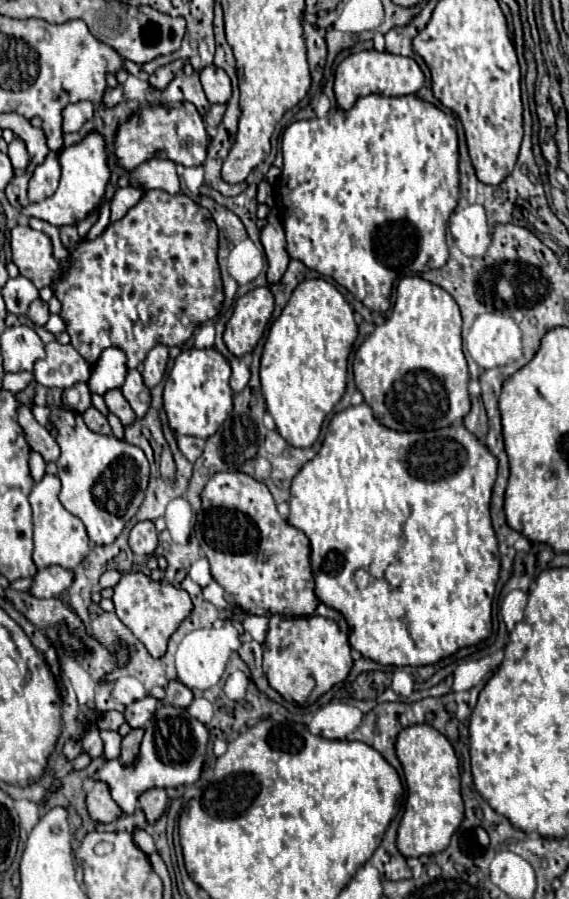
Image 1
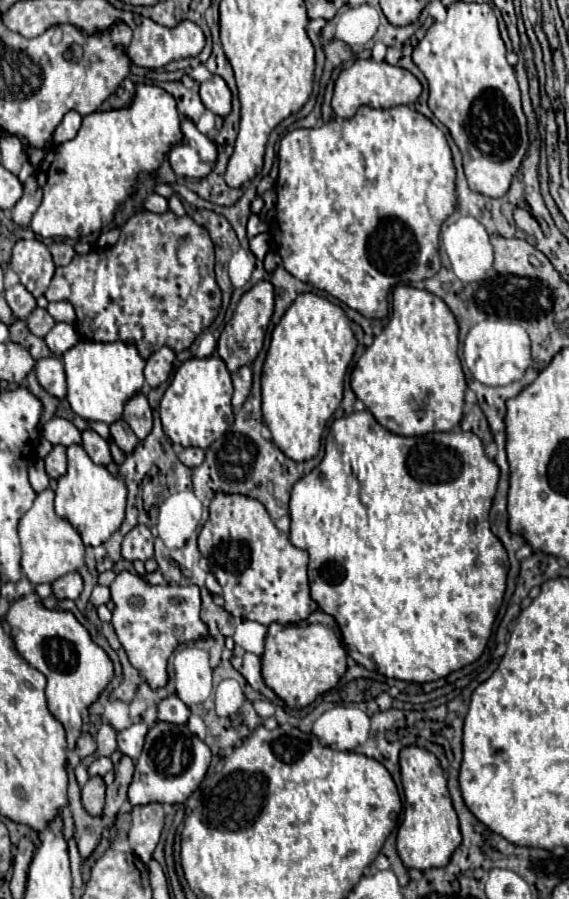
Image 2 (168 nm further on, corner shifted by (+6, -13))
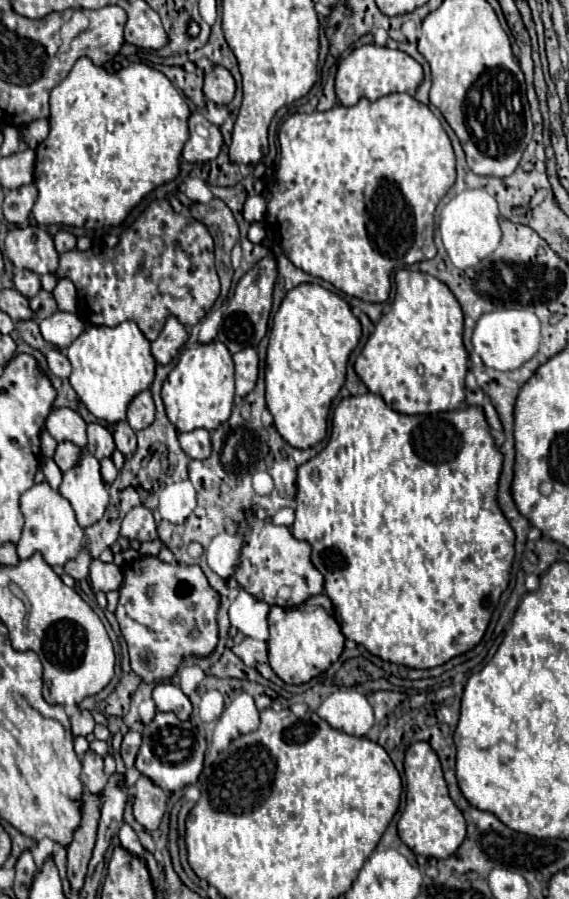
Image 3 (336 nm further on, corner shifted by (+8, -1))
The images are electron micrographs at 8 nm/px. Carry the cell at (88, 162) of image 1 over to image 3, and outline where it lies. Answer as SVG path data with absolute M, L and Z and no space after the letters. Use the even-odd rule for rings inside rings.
M87 57L79 59L67 79L51 91L51 131L35 149L35 185L39 197L31 213L37 223L85 229L123 223L129 211L151 189L175 179L181 149L189 139L187 117L189 107L183 95L161 71L143 63L131 63L117 73L107 73L103 67L95 67Z

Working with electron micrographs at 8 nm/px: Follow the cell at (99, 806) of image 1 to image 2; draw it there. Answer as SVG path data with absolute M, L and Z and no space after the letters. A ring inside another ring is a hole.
M99 775L91 777L85 783L85 787L81 787L81 797L83 797L83 807L91 815L99 815L103 811L103 805L105 805L105 783L103 783L103 777L99 777Z

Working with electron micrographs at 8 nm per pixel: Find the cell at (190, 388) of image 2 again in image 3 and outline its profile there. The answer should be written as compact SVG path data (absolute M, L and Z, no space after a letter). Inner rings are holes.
M211 341L207 345L187 347L163 383L163 403L169 421L177 427L177 431L193 431L193 429L217 429L223 421L229 419L233 409L233 357L221 341Z

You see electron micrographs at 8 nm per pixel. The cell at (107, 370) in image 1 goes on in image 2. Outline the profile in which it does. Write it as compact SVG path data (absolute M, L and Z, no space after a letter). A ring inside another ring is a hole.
M81 341L63 355L63 365L67 373L67 401L85 421L103 421L107 425L119 421L123 417L125 403L133 395L141 393L145 383L145 359L139 355L133 343Z

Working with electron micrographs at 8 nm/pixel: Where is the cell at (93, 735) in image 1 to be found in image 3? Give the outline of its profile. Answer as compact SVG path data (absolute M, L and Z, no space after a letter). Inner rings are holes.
M87 709L73 711L73 715L71 715L71 731L73 731L75 737L77 735L87 737L89 733L93 733L93 727L95 727L95 721L93 721L93 717L91 717L91 713Z

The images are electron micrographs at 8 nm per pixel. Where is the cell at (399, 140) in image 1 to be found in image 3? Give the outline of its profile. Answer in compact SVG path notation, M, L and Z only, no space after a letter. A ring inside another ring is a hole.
M391 93L377 101L361 99L353 107L335 105L329 111L313 111L313 113L297 113L291 115L279 129L279 145L281 145L281 159L279 167L275 171L271 187L265 191L267 197L267 219L275 223L277 229L277 241L287 255L287 259L303 269L305 273L319 277L323 281L329 281L345 295L369 301L369 303L383 303L389 297L389 275L395 267L409 267L413 263L421 263L425 259L433 259L437 255L435 243L433 243L433 231L435 231L435 209L437 203L445 197L445 193L455 183L455 155L451 141L441 125L441 121L431 113L431 109L417 99L413 99L407 93Z

